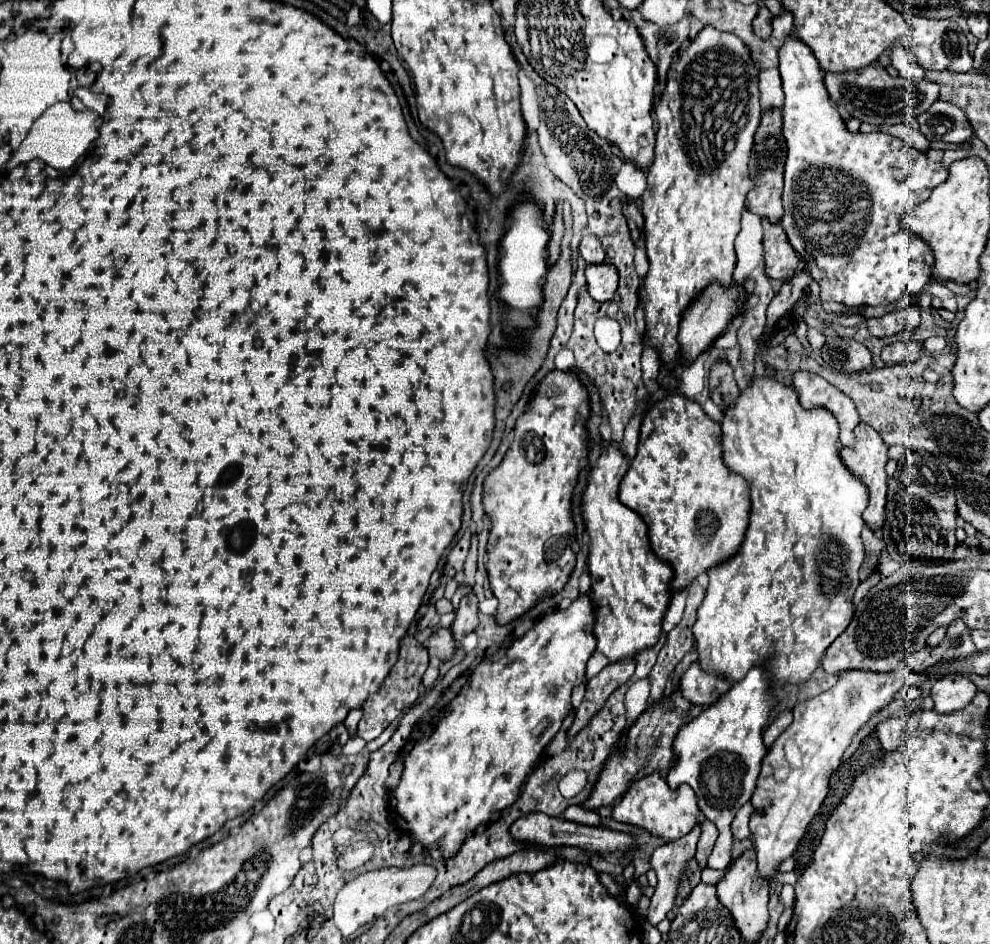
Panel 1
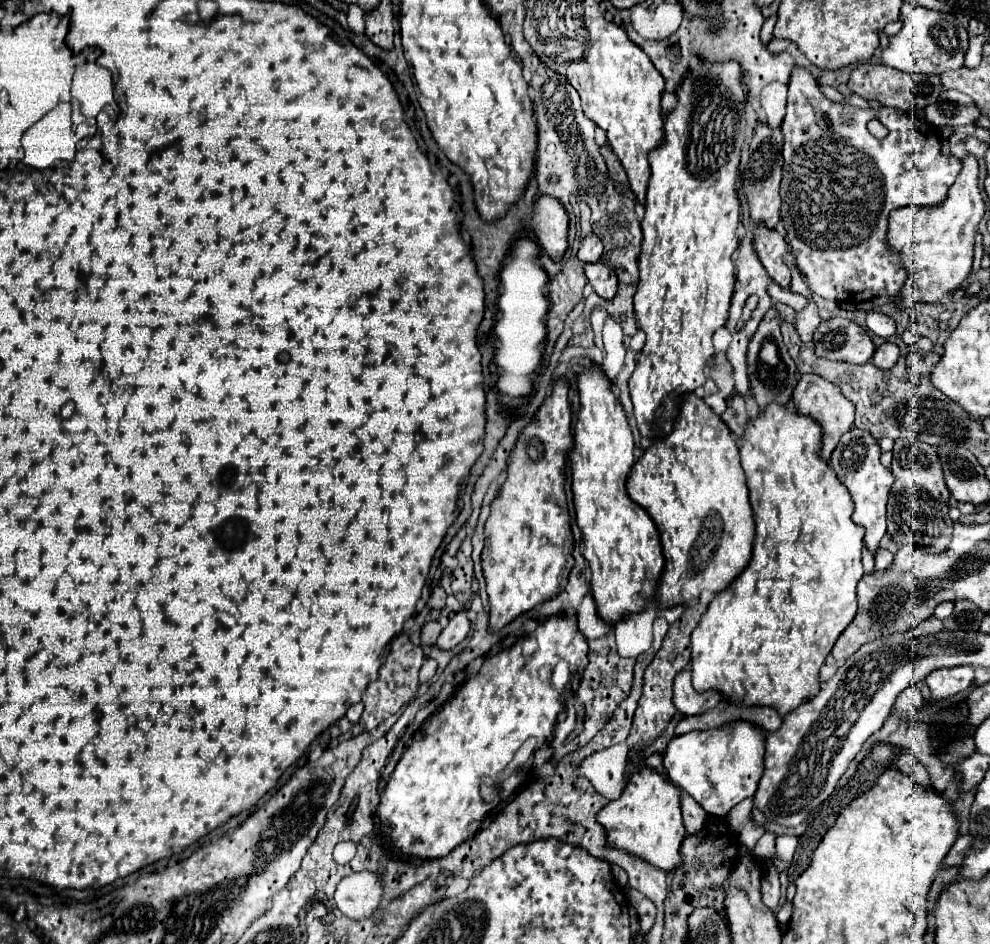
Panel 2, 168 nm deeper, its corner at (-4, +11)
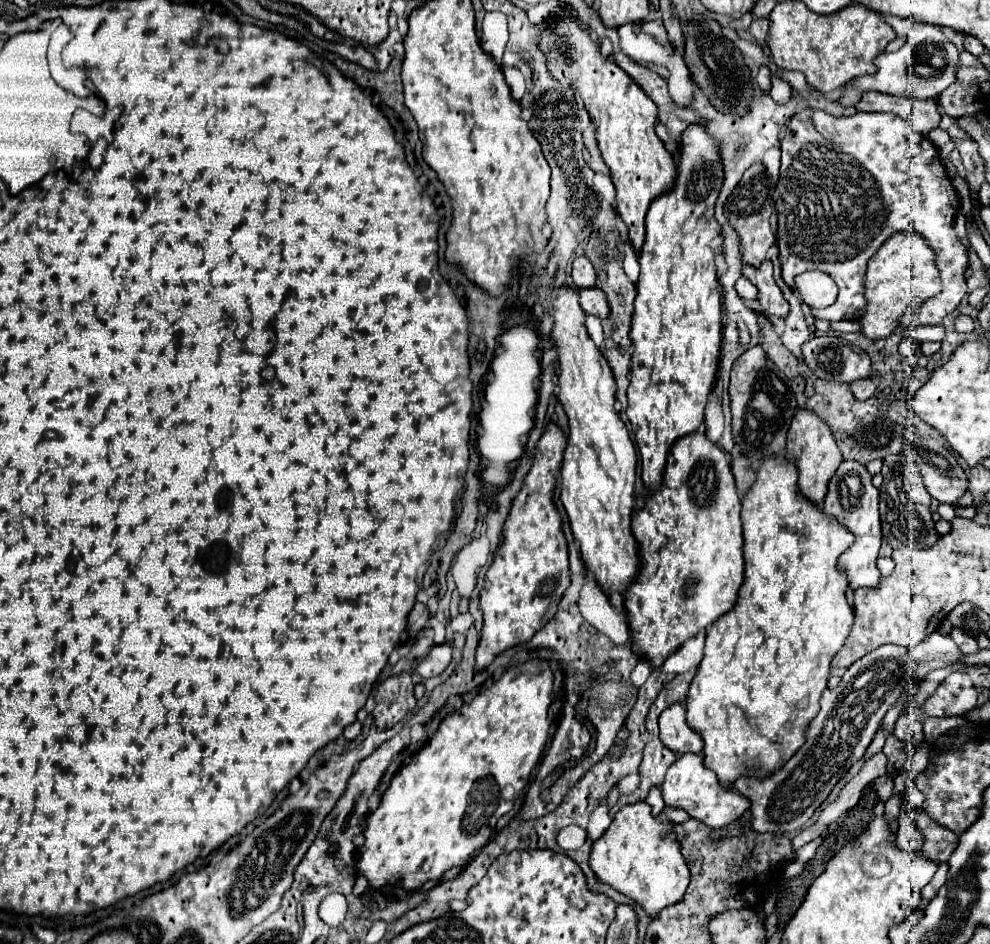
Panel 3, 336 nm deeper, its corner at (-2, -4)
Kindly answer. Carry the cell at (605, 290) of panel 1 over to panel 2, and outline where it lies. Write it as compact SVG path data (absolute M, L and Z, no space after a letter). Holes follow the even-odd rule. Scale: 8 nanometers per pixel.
M603 262L585 264L585 276L587 276L587 282L593 286L597 296L601 296L605 300L615 296L615 292L617 292L617 276L609 266L605 266Z

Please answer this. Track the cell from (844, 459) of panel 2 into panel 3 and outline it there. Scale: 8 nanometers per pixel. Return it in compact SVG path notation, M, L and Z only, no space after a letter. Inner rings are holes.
M843 461L839 465L839 469L835 471L835 475L829 481L829 491L827 497L823 499L821 509L825 513L835 515L839 521L843 521L847 525L847 529L855 535L853 545L841 555L841 569L845 569L847 577L849 577L849 587L859 589L859 587L877 587L881 573L877 569L877 555L879 555L879 545L881 545L881 519L879 519L879 489L873 485L871 481L871 473L867 471L867 467L859 461ZM847 475L859 475L861 485L863 485L863 495L859 499L859 503L855 507L845 509L841 505L839 499L839 481L843 481Z

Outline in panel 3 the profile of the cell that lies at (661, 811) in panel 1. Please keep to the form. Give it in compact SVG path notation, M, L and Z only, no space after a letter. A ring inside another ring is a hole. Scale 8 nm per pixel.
M639 801L625 805L613 817L609 829L593 841L591 847L589 865L599 881L609 883L635 903L641 903L651 917L655 917L663 907L683 899L689 885L689 867L671 825L675 823L659 821L651 815L651 807L645 801Z

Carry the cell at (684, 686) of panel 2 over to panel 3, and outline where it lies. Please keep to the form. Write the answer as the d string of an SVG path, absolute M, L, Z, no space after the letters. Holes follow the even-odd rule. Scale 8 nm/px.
M673 703L661 713L659 729L661 729L661 739L665 747L669 747L671 751L677 751L677 753L703 751L703 739L685 721L685 707L681 703Z

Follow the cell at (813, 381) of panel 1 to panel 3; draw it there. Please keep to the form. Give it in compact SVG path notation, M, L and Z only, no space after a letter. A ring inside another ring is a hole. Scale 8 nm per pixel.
M797 409L787 433L787 459L795 459L799 469L799 489L801 493L813 501L821 503L827 493L827 483L839 463L843 463L843 455L835 443L835 433L827 421L823 421L815 411Z

